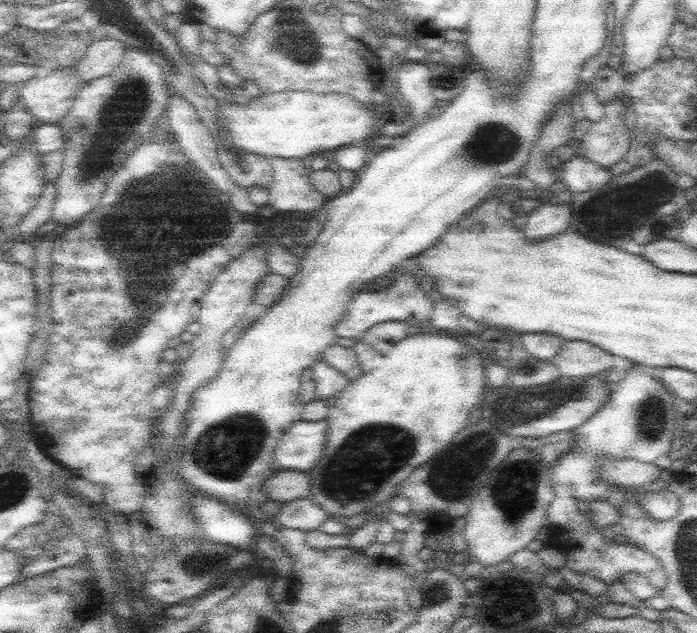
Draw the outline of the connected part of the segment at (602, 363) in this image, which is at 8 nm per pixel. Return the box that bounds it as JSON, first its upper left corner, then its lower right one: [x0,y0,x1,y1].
[551,340,613,380]

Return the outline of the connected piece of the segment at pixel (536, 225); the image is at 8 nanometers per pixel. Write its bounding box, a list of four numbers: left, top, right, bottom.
[521,204,569,240]

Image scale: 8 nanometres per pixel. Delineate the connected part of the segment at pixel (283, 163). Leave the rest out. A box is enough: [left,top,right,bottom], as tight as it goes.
[267,158,327,214]

